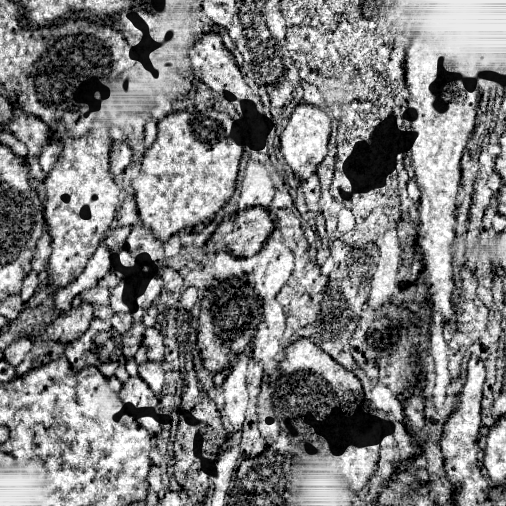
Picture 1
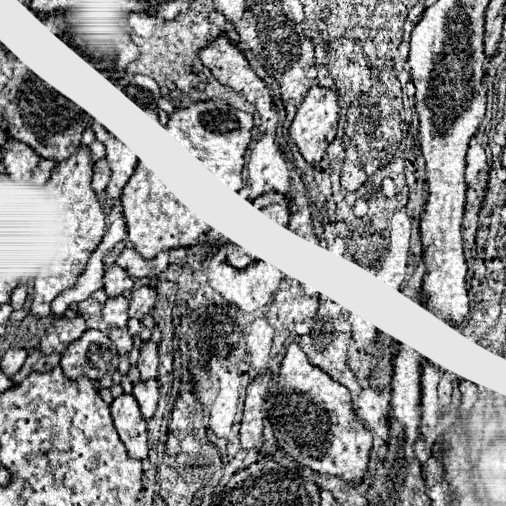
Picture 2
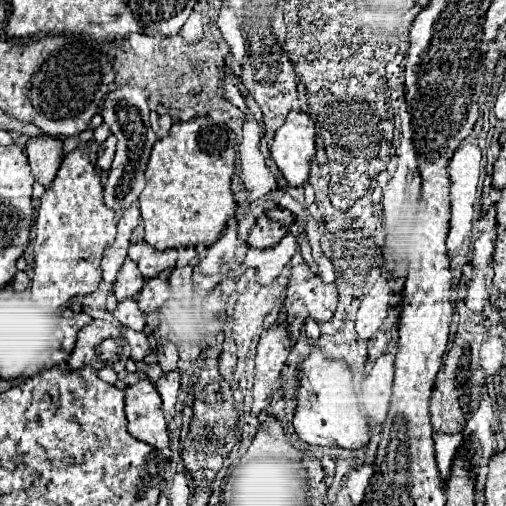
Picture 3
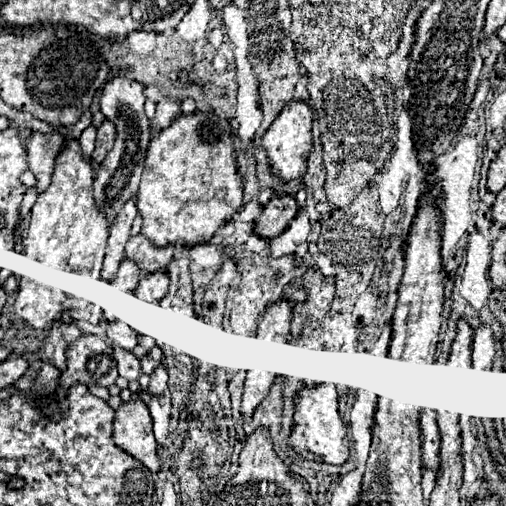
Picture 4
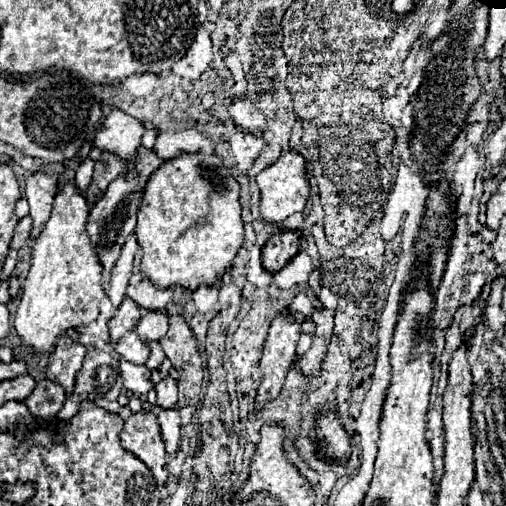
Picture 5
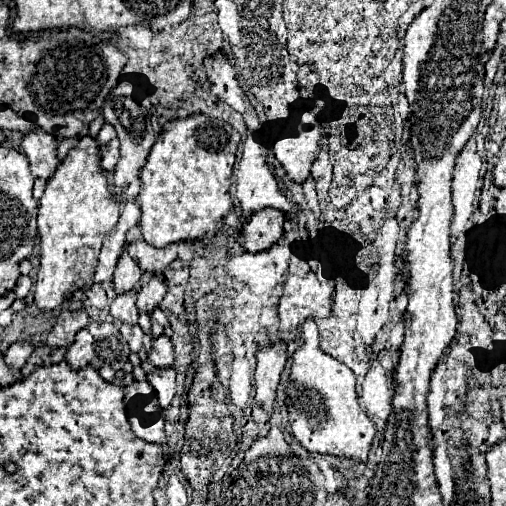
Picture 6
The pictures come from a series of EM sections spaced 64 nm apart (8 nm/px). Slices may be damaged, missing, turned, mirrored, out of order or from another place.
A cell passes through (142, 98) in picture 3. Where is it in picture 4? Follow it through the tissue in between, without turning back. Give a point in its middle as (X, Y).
(123, 102)

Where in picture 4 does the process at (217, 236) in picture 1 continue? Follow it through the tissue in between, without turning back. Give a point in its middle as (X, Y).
(274, 219)

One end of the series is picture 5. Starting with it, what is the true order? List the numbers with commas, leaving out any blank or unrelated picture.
5, 4, 3, 6, 2, 1

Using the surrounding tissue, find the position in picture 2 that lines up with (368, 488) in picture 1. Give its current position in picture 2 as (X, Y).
(362, 497)

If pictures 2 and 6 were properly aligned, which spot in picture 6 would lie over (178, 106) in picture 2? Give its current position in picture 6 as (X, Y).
(171, 115)

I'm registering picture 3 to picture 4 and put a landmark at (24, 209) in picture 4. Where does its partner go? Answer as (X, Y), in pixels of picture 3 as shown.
(28, 215)

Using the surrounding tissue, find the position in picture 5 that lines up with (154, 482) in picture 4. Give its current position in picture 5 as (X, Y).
(160, 490)

